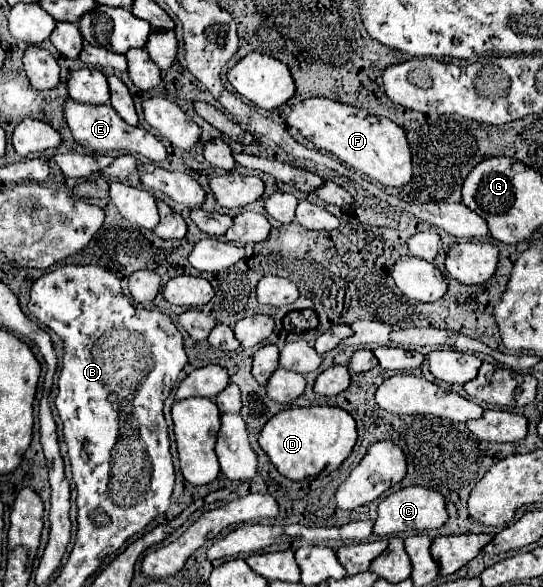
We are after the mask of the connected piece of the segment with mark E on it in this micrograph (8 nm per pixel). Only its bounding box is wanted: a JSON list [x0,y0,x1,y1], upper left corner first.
[64,98,166,162]

